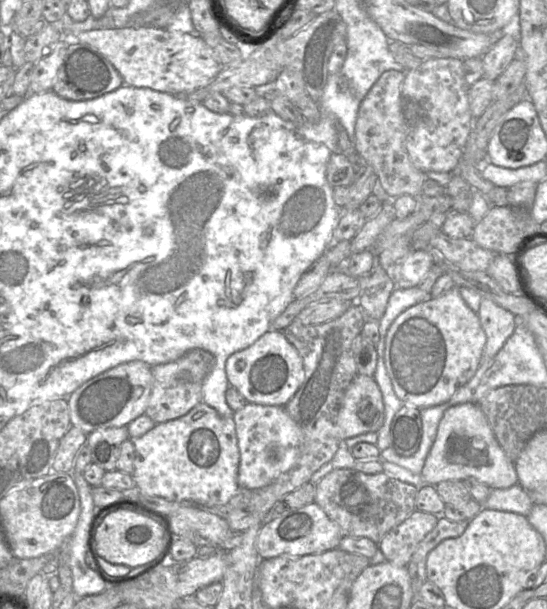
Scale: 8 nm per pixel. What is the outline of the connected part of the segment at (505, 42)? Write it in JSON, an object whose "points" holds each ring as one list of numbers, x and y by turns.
{"points":[[504,35,482,56,483,78,496,80,515,59,518,47,517,39]]}

